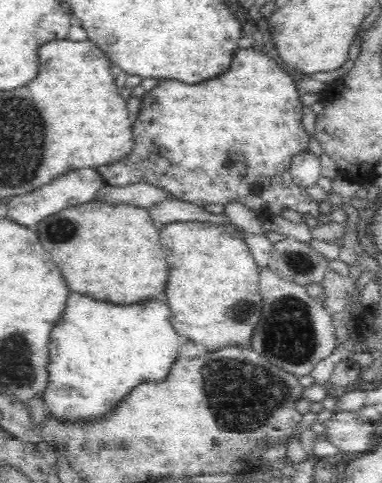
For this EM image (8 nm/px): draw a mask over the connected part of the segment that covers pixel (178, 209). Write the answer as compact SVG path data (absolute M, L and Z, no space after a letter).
M173 198L152 204L152 207L148 207L148 216L159 227L176 222L212 222L219 226L229 223L229 218L224 213L221 215L208 213L203 206Z

